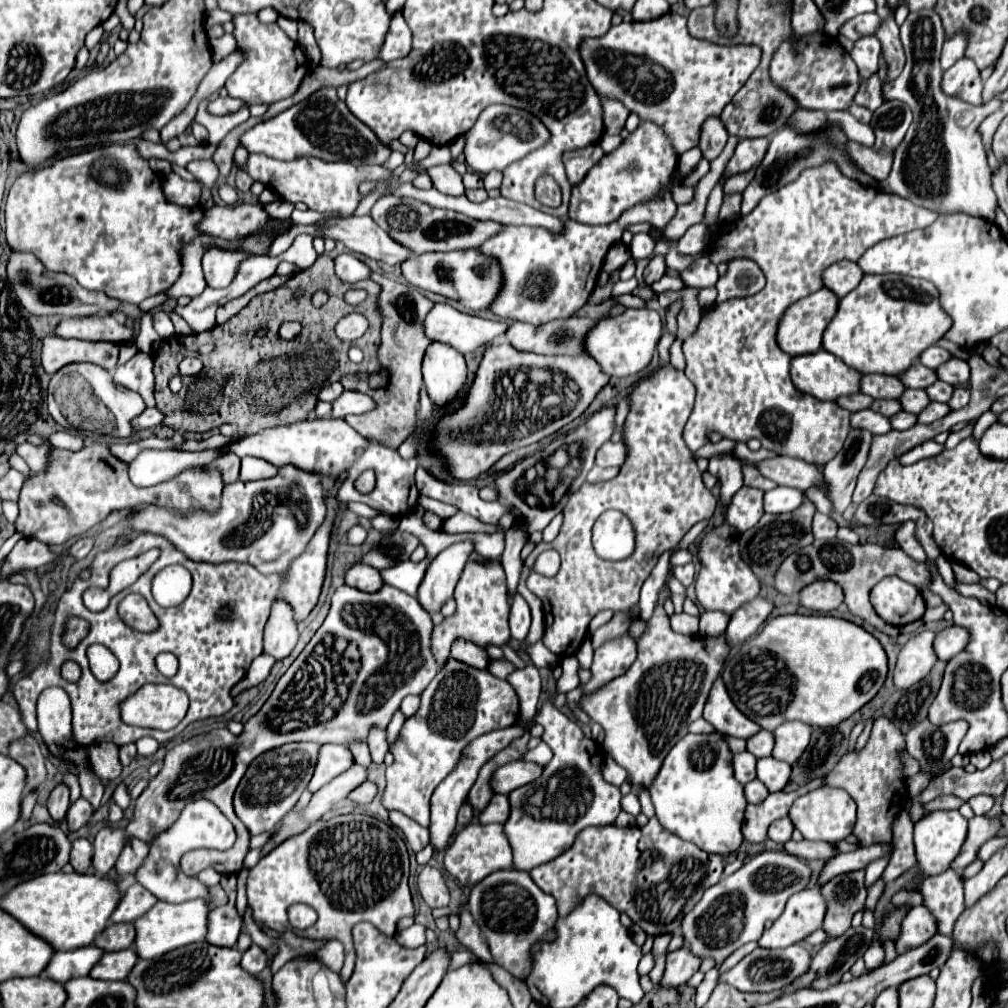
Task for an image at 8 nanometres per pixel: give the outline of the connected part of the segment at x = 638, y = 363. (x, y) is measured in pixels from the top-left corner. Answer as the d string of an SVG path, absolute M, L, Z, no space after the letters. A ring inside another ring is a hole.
M627 309L615 319L601 319L585 339L589 355L601 365L601 369L611 377L629 377L643 371L655 353L655 347L661 339L663 323L661 315L651 309Z

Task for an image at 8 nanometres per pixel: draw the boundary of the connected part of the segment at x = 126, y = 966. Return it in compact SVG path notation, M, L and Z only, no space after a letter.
M123 949L115 953L103 955L103 959L91 969L91 977L95 979L111 979L111 981L121 981L131 973L131 967L137 963L137 955L133 949Z

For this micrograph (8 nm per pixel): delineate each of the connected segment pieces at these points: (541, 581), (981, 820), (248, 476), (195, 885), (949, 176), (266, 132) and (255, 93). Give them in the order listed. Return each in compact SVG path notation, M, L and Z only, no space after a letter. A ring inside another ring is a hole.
M661 365L627 397L629 413L621 429L627 457L619 475L611 481L593 485L583 483L573 491L563 509L559 535L551 543L541 543L539 549L533 549L525 561L533 567L537 555L547 549L555 549L561 555L561 569L555 577L543 577L535 571L527 577L527 589L543 601L543 645L559 657L571 657L579 651L579 645L587 635L589 619L601 609L631 613L639 603L639 589L651 575L659 557L673 549L697 521L711 517L717 507L717 499L701 481L701 471L695 465L693 451L683 443L683 427L695 401L695 387L685 373L673 369L673 365ZM607 509L625 513L635 527L635 553L625 561L605 561L593 551L589 537L591 525Z
M975 815L973 819L969 819L969 833L967 839L963 843L963 849L959 853L959 857L951 863L953 869L963 871L969 863L973 863L977 859L977 851L979 847L989 841L991 837L995 837L1001 829L1001 819L999 817L987 817L987 815Z
M243 457L241 459L241 481L259 481L259 479L271 479L277 475L277 469L271 463L265 463L255 457Z
M209 799L189 801L185 805L185 809L181 811L179 819L169 829L157 833L149 841L149 853L143 859L143 863L139 865L139 869L135 871L135 881L167 903L183 903L187 899L197 899L197 897L205 897L211 901L207 887L203 883L199 883L197 877L189 877L189 875L181 873L179 861L181 861L183 853L187 853L191 849L203 849L203 847L227 849L233 843L235 843L235 829L227 821L227 817L219 811L219 807L215 807L215 803L211 803Z
M935 11L909 13L901 27L901 41L903 41L903 49L907 55L905 69L895 81L883 85L883 93L885 93L885 97L897 97L899 101L907 103L913 111L913 123L905 135L903 143L895 151L891 175L885 181L881 181L881 191L897 193L897 195L913 201L915 205L939 211L943 215L967 213L973 217L993 221L997 199L995 199L995 191L991 187L991 169L987 165L985 149L983 149L981 135L977 129L979 129L981 121L1001 105L1001 101L993 99L987 103L987 107L973 107L955 95L943 93L943 89L941 89L943 69L939 63L939 55L941 55L941 47L945 41L945 29L943 29L941 17Z
M333 87L319 89L309 99L289 107L269 121L255 125L241 137L241 143L249 153L265 153L279 161L319 157L355 165L385 165L391 155L391 149L385 143L379 143L379 137L363 121L359 121L343 101L339 101Z
M255 13L235 15L233 23L235 23L233 35L237 37L237 43L247 51L247 59L225 83L229 96L239 97L249 105L255 103L271 105L275 101L291 97L297 91L301 79L309 71L309 63L303 49L295 41L291 43L291 39L277 27L277 23L271 25L259 23Z

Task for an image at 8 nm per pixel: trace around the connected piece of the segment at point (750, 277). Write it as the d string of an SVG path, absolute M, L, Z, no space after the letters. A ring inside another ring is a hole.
M735 259L729 263L727 275L719 277L715 285L719 291L715 305L735 297L755 295L757 291L761 291L763 285L765 285L765 275L757 267L757 263L753 263L751 259Z

